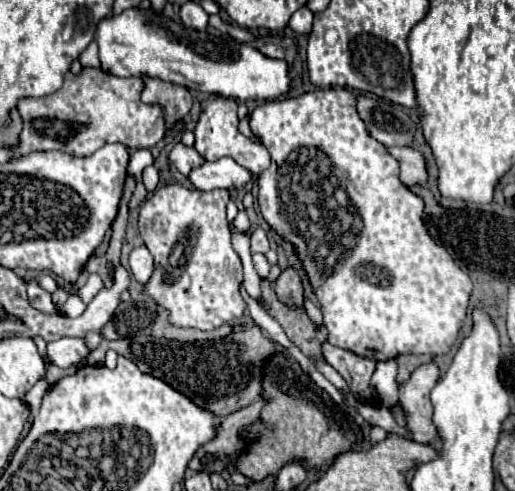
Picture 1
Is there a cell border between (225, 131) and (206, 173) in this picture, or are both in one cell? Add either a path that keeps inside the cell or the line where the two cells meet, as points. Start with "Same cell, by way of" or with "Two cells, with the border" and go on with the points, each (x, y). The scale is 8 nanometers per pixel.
Two cells, with the border (205, 160), (214, 162), (222, 157), (231, 157), (238, 165), (245, 167), (252, 174)

